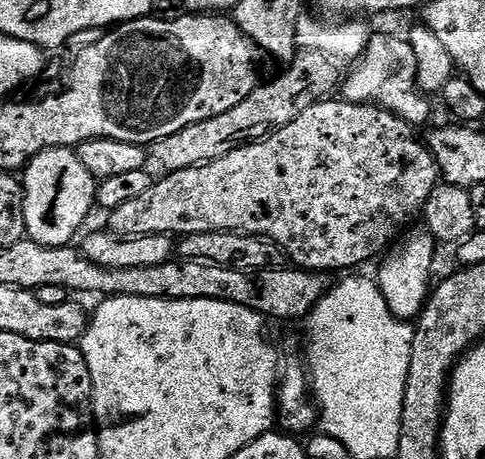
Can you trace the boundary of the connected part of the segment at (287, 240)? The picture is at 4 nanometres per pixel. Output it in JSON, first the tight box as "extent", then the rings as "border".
{"extent":[108,97,439,273],"border":[[[331,97],[304,109],[304,113],[300,113],[300,117],[296,117],[296,121],[292,121],[280,130],[272,132],[268,138],[262,139],[259,143],[248,143],[244,147],[237,147],[232,153],[217,159],[215,163],[205,163],[203,167],[180,169],[163,174],[161,176],[163,179],[159,178],[154,186],[148,189],[148,193],[142,194],[136,201],[127,201],[125,205],[120,205],[120,209],[109,212],[110,224],[108,224],[108,227],[117,236],[123,235],[133,239],[137,235],[185,237],[187,235],[199,235],[200,233],[216,233],[217,231],[257,235],[269,239],[271,243],[282,248],[287,260],[295,268],[323,273],[335,273],[334,271],[346,273],[351,269],[361,268],[358,266],[361,263],[368,262],[369,259],[376,258],[375,260],[377,260],[403,234],[402,226],[417,211],[419,214],[425,208],[428,197],[434,192],[434,188],[439,186],[438,163],[434,160],[434,155],[430,152],[429,146],[423,140],[421,143],[414,135],[417,135],[415,128],[404,122],[403,119],[398,118],[397,115],[393,115],[391,111],[386,111],[382,107],[375,107],[372,103],[348,103]]]}

